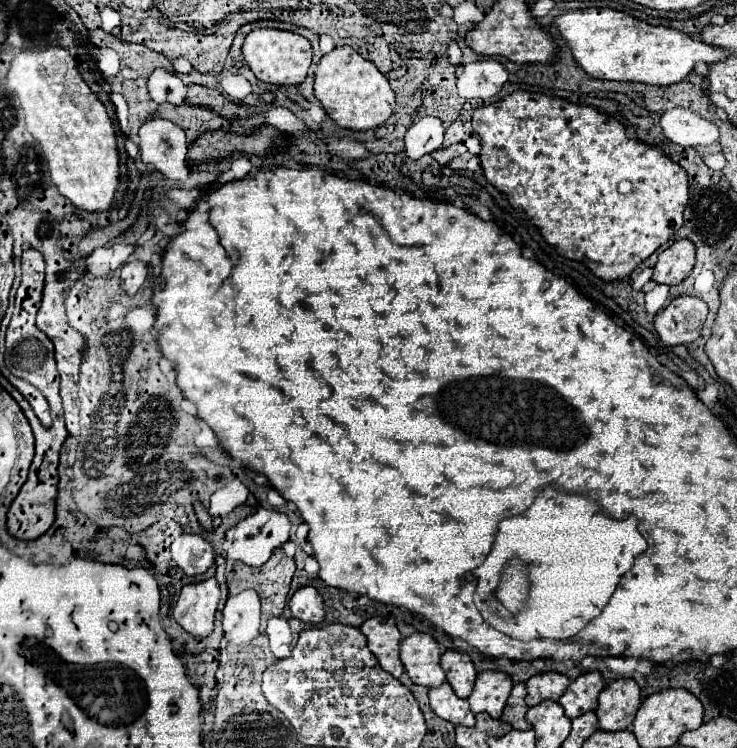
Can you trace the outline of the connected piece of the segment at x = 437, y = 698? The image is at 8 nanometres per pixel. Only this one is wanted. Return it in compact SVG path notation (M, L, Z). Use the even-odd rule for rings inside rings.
M448 683L430 689L430 707L440 719L446 719L454 725L474 727L474 713L470 711L468 701L460 699Z

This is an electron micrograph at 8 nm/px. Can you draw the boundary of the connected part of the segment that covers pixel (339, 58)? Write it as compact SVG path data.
M336 47L318 61L314 73L314 95L336 125L350 131L368 131L382 125L396 107L388 79L372 61L364 59L352 47Z

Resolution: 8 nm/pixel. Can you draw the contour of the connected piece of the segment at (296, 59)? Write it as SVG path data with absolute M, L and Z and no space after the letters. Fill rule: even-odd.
M254 29L248 33L242 45L244 59L252 73L272 85L298 85L306 79L308 67L312 63L312 45L306 37L292 33L292 31L282 31L282 29Z

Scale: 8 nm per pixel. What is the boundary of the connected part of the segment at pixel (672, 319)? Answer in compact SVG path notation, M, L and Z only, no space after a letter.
M680 295L656 315L654 327L664 345L690 345L700 337L706 315L708 307L702 299Z

